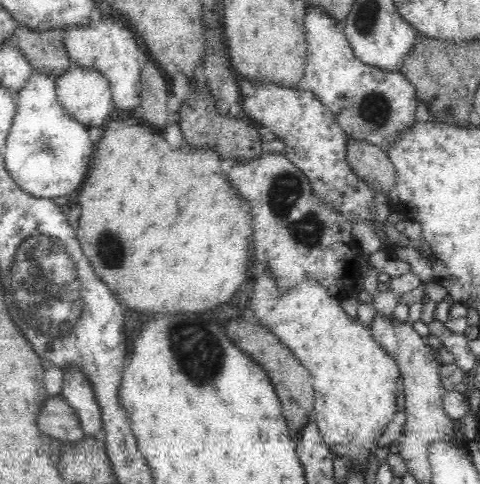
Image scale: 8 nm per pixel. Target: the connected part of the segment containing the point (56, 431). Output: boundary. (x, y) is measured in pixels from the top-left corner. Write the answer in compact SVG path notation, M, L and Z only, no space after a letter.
M61 396L50 397L44 400L38 416L38 428L51 439L63 443L75 443L83 438L81 424L74 409Z

